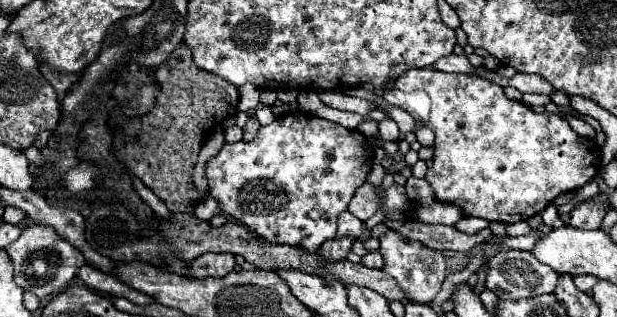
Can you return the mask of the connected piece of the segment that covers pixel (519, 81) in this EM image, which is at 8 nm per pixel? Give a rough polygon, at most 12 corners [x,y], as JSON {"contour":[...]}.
{"contour":[[496,72],[484,78],[500,86],[514,86],[522,94],[554,94],[556,88],[538,74],[502,78]]}

